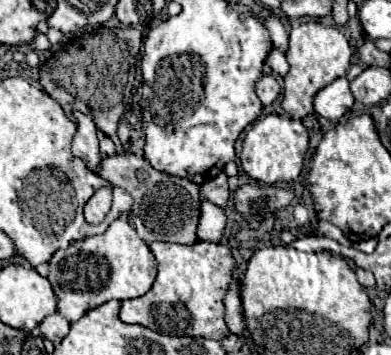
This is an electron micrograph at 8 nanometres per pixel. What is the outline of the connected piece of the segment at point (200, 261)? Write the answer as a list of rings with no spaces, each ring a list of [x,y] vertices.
[[[157,241],[149,247],[157,257],[157,279],[143,297],[121,301],[119,319],[123,323],[143,325],[163,335],[223,339],[229,333],[223,321],[223,295],[233,279],[235,267],[229,247],[207,241],[195,241],[193,245]]]

